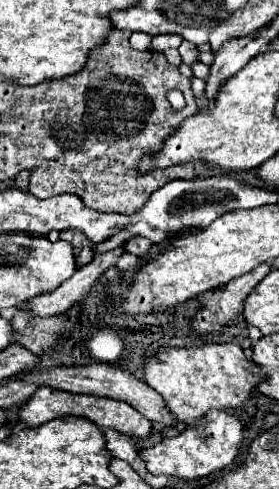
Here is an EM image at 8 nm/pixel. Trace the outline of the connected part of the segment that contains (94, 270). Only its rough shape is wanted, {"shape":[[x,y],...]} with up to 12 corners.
{"shape":[[122,248],[94,254],[54,292],[28,300],[32,316],[48,318],[80,302]]}

